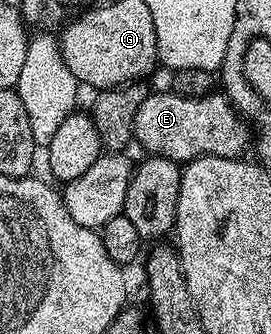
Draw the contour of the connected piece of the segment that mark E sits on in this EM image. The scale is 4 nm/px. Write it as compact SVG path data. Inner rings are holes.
M167 89L159 95L147 94L140 109L136 109L134 139L146 150L147 156L159 155L185 165L201 155L225 159L245 156L246 146L252 143L252 131L225 94L211 93L197 99Z

